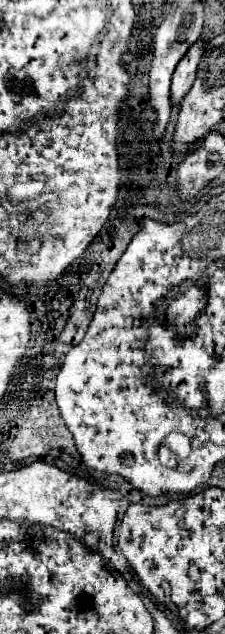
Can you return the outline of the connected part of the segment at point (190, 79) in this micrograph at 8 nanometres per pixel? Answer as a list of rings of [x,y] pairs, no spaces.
[[[198,38],[188,48],[184,58],[178,62],[178,66],[174,70],[174,76],[172,76],[172,90],[170,90],[172,102],[180,102],[184,98],[184,94],[188,92],[188,88],[194,84],[198,62],[200,62],[204,50],[206,50],[206,42],[202,38]]]

